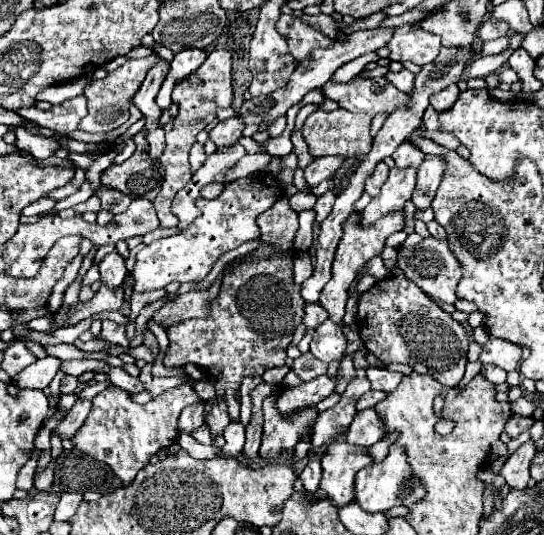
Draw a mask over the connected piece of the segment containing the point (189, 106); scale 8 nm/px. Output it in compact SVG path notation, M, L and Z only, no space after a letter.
M212 50L208 54L208 58L204 60L204 64L190 76L186 76L184 80L174 84L172 90L172 102L178 104L180 112L178 116L172 120L174 128L170 132L166 132L166 146L162 152L162 160L160 164L166 170L166 178L162 182L162 188L154 200L154 208L158 212L160 218L160 226L162 228L174 228L178 224L178 218L172 214L170 204L176 196L176 192L180 188L184 188L184 184L192 178L190 176L190 164L188 164L188 154L192 144L196 142L196 134L200 130L206 128L206 124L210 124L216 118L216 108L228 108L232 104L232 56L228 50Z

